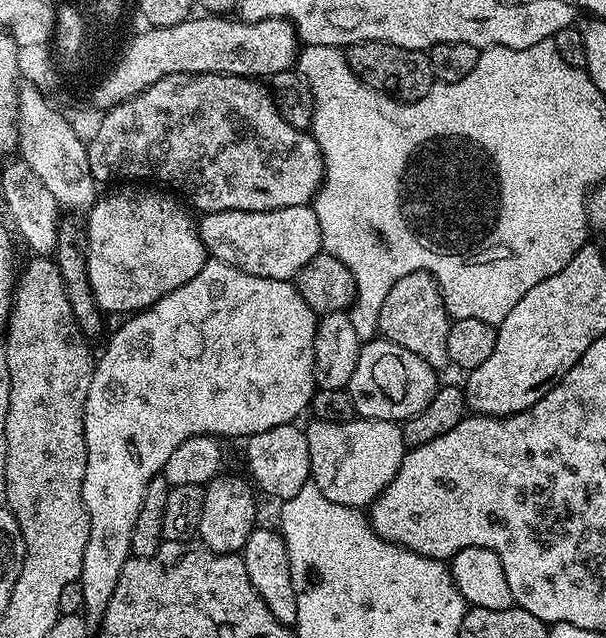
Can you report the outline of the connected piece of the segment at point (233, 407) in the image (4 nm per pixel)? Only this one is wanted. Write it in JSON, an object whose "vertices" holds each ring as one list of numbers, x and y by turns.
{"vertices":[[207,259,204,267,196,275,196,279,188,279,184,287,161,297,155,305,149,305,133,315,127,316,126,321,106,341,102,354,97,354,94,362,92,383,88,387,88,399,84,407,84,439,86,440,86,470,82,484,84,507,88,511,88,547,84,547,84,567,81,582,84,591,84,617,87,622,101,622,104,611,112,599,112,591,120,579,120,571,124,563,130,560,132,554,132,527,136,527,136,515,140,515,140,507,144,503,144,491,148,491,148,483,165,470,168,455,184,443,184,439,195,435,205,435,215,439,222,437,239,437,245,439,260,431,268,431,268,427,280,427,297,422,302,412,311,408,316,392,314,384,314,340,318,330,319,318,314,309,304,303,298,294,298,286,293,280,264,279,256,275,248,275,236,267,223,261]]}

